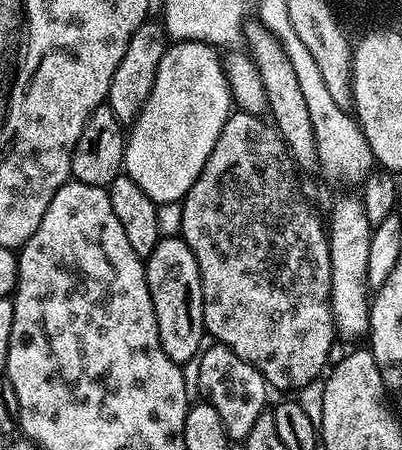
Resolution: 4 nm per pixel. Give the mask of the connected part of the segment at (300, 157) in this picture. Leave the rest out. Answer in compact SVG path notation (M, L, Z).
M252 17L245 22L242 39L245 44L248 42L247 54L252 56L252 63L262 77L271 122L280 132L289 153L292 154L293 164L300 169L303 167L315 168L317 162L314 125L310 121L310 109L306 109L306 100L302 98L302 89L298 86L294 65L290 65L290 57L286 57L284 47L278 41L278 37L264 23L261 23L259 18Z

